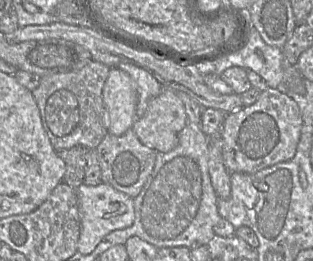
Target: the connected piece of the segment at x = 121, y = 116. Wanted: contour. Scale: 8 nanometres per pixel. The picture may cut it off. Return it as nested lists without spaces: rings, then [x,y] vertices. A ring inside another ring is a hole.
[[[118,67],[110,68],[103,87],[103,103],[108,116],[108,133],[120,136],[132,128],[138,119],[137,102],[137,90],[130,75]]]

